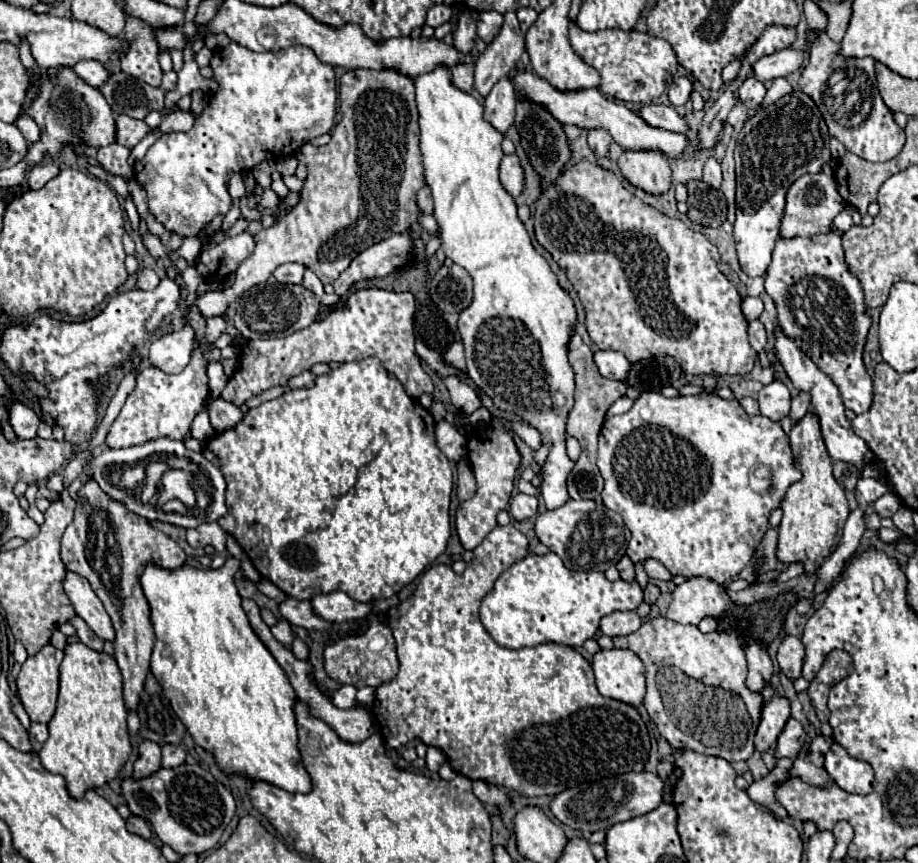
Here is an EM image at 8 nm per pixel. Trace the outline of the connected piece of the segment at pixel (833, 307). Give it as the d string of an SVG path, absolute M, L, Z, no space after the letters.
M830 229L828 233L818 233L814 237L778 237L772 263L766 271L766 293L774 299L776 311L778 311L778 325L786 337L794 337L798 341L798 347L816 363L816 367L826 373L834 385L840 389L842 403L846 409L852 409L854 413L864 413L872 405L872 379L866 371L862 353L868 337L868 329L872 325L872 319L868 315L864 297L862 297L862 285L850 269L846 269L844 249L842 249L842 231Z

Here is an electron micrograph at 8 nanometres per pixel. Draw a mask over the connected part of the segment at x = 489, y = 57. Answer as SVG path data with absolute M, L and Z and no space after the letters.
M508 11L504 15L504 25L500 35L486 47L486 51L476 61L474 89L486 97L490 89L506 77L518 63L524 51L524 39L520 39L520 27L516 13Z

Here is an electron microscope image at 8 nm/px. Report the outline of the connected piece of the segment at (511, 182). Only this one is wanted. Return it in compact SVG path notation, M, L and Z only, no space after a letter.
M504 155L500 163L500 183L512 197L518 197L524 191L524 169L518 155Z

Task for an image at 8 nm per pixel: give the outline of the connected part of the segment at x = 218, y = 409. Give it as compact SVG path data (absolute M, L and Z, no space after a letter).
M222 397L212 399L210 403L210 425L222 433L226 429L234 429L234 425L238 425L238 421L242 421L242 411L238 407L234 407L232 403L224 401Z

